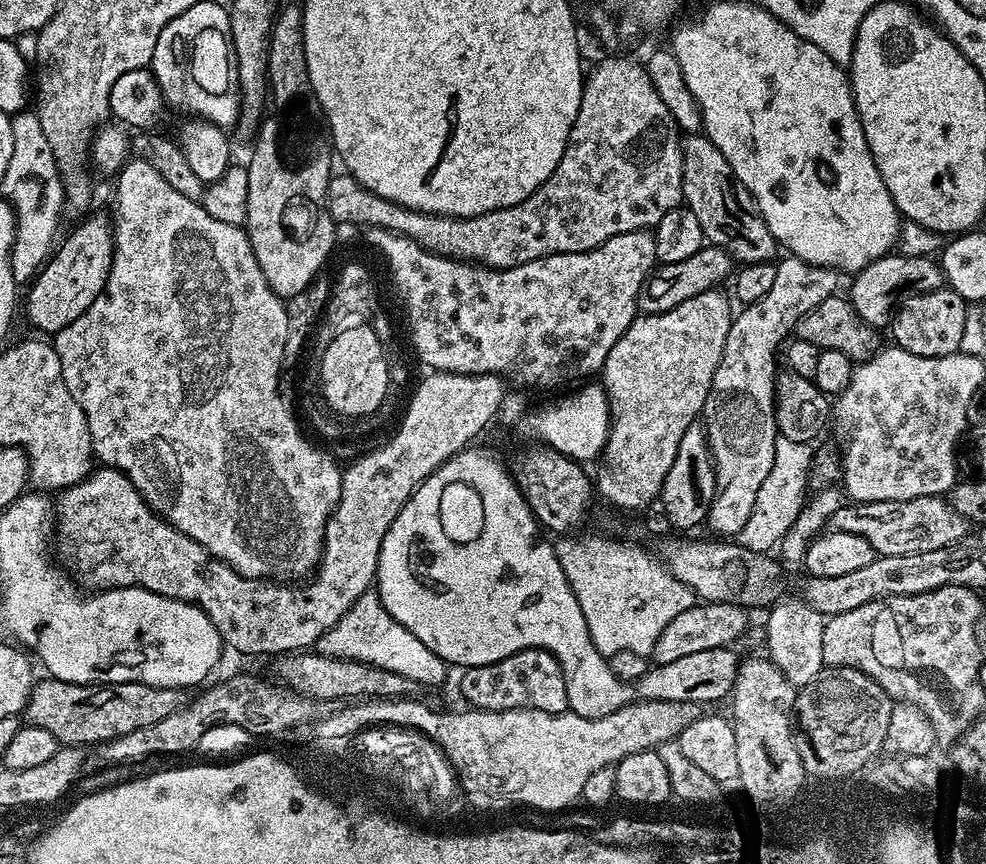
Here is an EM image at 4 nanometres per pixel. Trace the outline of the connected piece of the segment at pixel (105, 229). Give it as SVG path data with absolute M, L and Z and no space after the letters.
M92 216L89 220L82 221L69 234L68 241L60 249L57 247L51 253L50 259L36 273L27 289L27 291L29 290L28 320L40 331L37 333L55 334L61 332L66 326L70 326L70 322L74 322L74 318L78 318L91 306L94 298L98 298L98 294L102 294L102 290L106 286L106 278L110 274L115 245L113 221L109 217L107 220L104 216Z

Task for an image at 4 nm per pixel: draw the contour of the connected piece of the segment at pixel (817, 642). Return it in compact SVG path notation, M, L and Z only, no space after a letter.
M801 600L794 602L779 601L771 607L766 624L766 654L774 662L787 680L797 688L802 687L825 667L822 654L823 635L825 634L826 618Z

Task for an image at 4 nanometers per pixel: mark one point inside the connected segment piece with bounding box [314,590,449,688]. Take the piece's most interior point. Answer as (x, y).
(366, 633)

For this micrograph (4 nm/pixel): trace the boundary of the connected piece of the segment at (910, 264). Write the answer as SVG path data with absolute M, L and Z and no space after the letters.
M889 254L870 262L858 273L851 277L852 289L846 292L847 299L852 301L852 309L868 324L880 328L887 325L897 307L898 301L905 294L917 292L932 292L941 287L942 273L939 263L929 256L904 256Z

